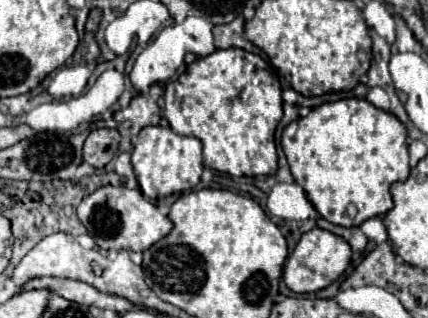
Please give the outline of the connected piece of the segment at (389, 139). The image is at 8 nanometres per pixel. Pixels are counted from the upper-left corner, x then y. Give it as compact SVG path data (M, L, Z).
M340 99L312 109L310 115L292 121L284 129L282 149L294 181L306 191L310 203L326 221L340 227L358 227L366 219L386 215L392 209L390 185L410 175L406 127L392 113L370 105L366 99Z

